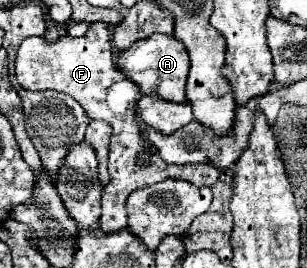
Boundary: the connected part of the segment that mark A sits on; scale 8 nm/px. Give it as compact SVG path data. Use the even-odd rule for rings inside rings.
M152 35L148 39L136 41L130 49L118 53L118 65L120 65L120 71L142 89L142 93L156 91L166 101L188 103L188 97L184 93L184 85L190 69L188 51L184 49L182 41L176 41L176 37Z

